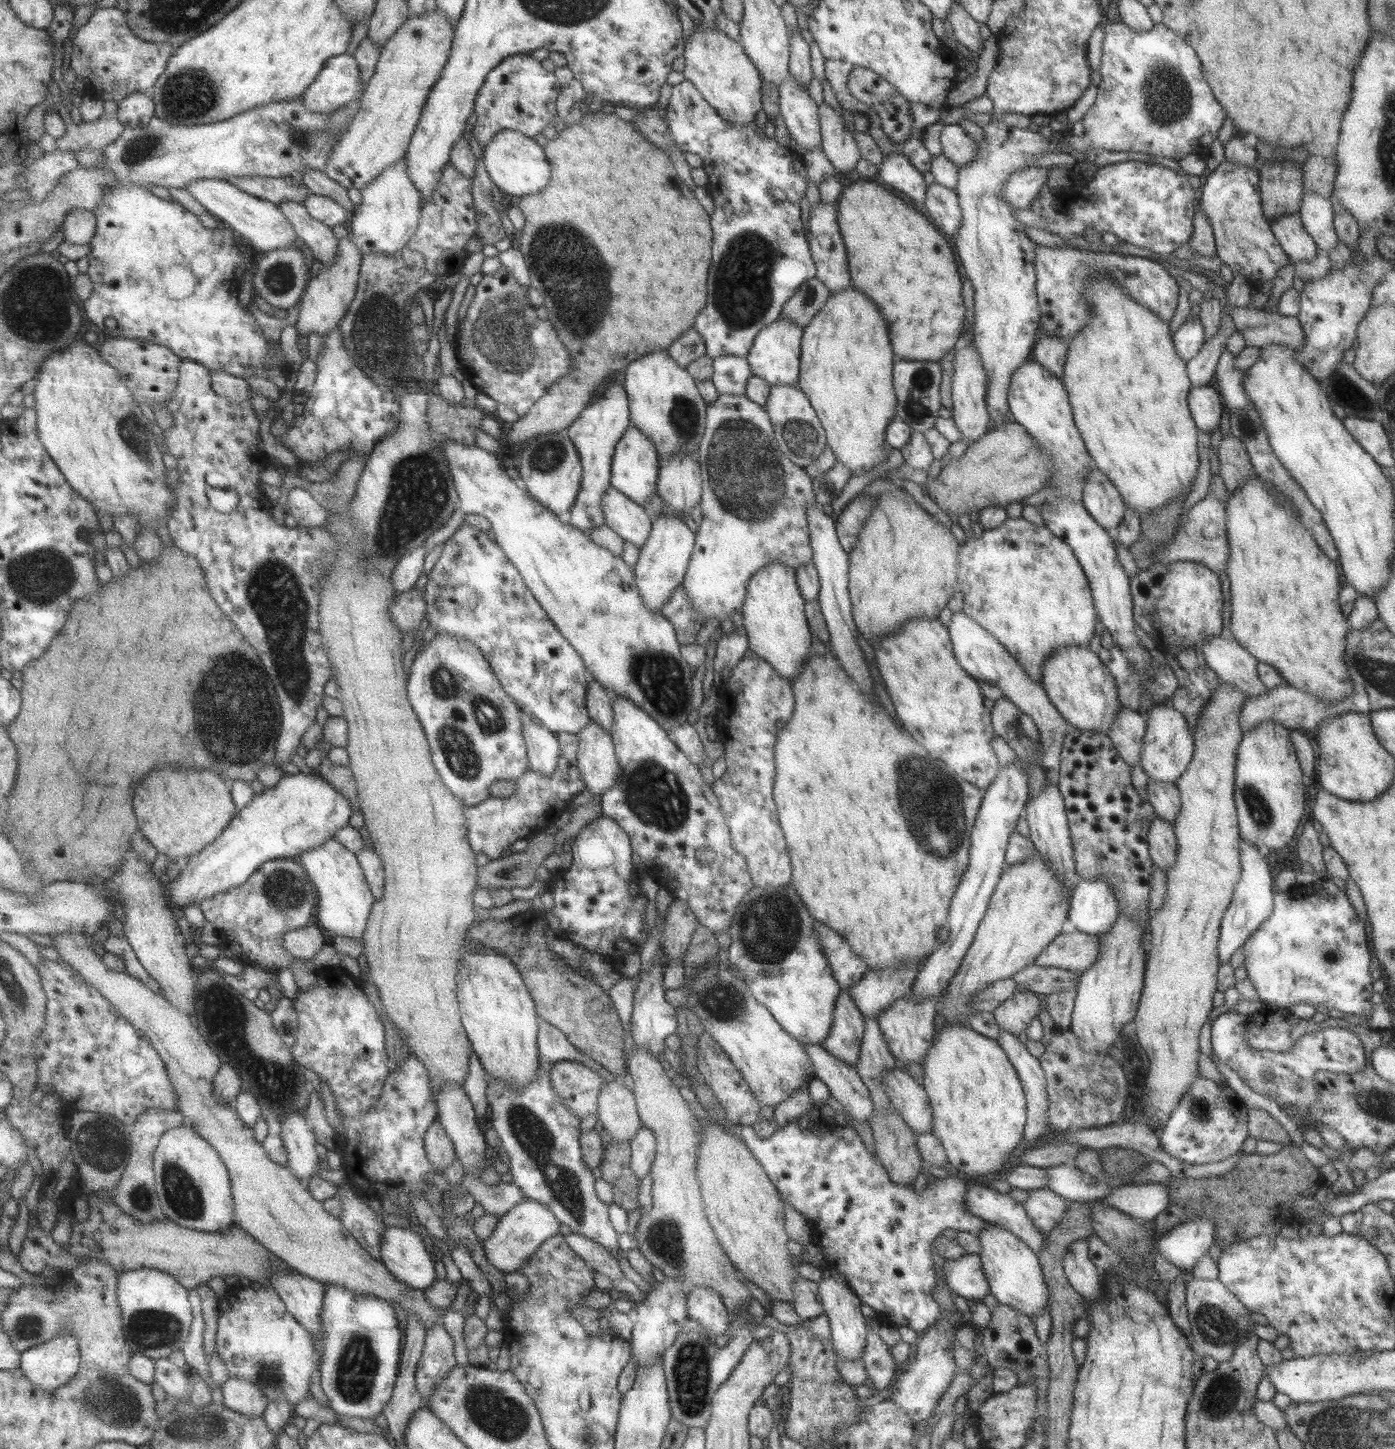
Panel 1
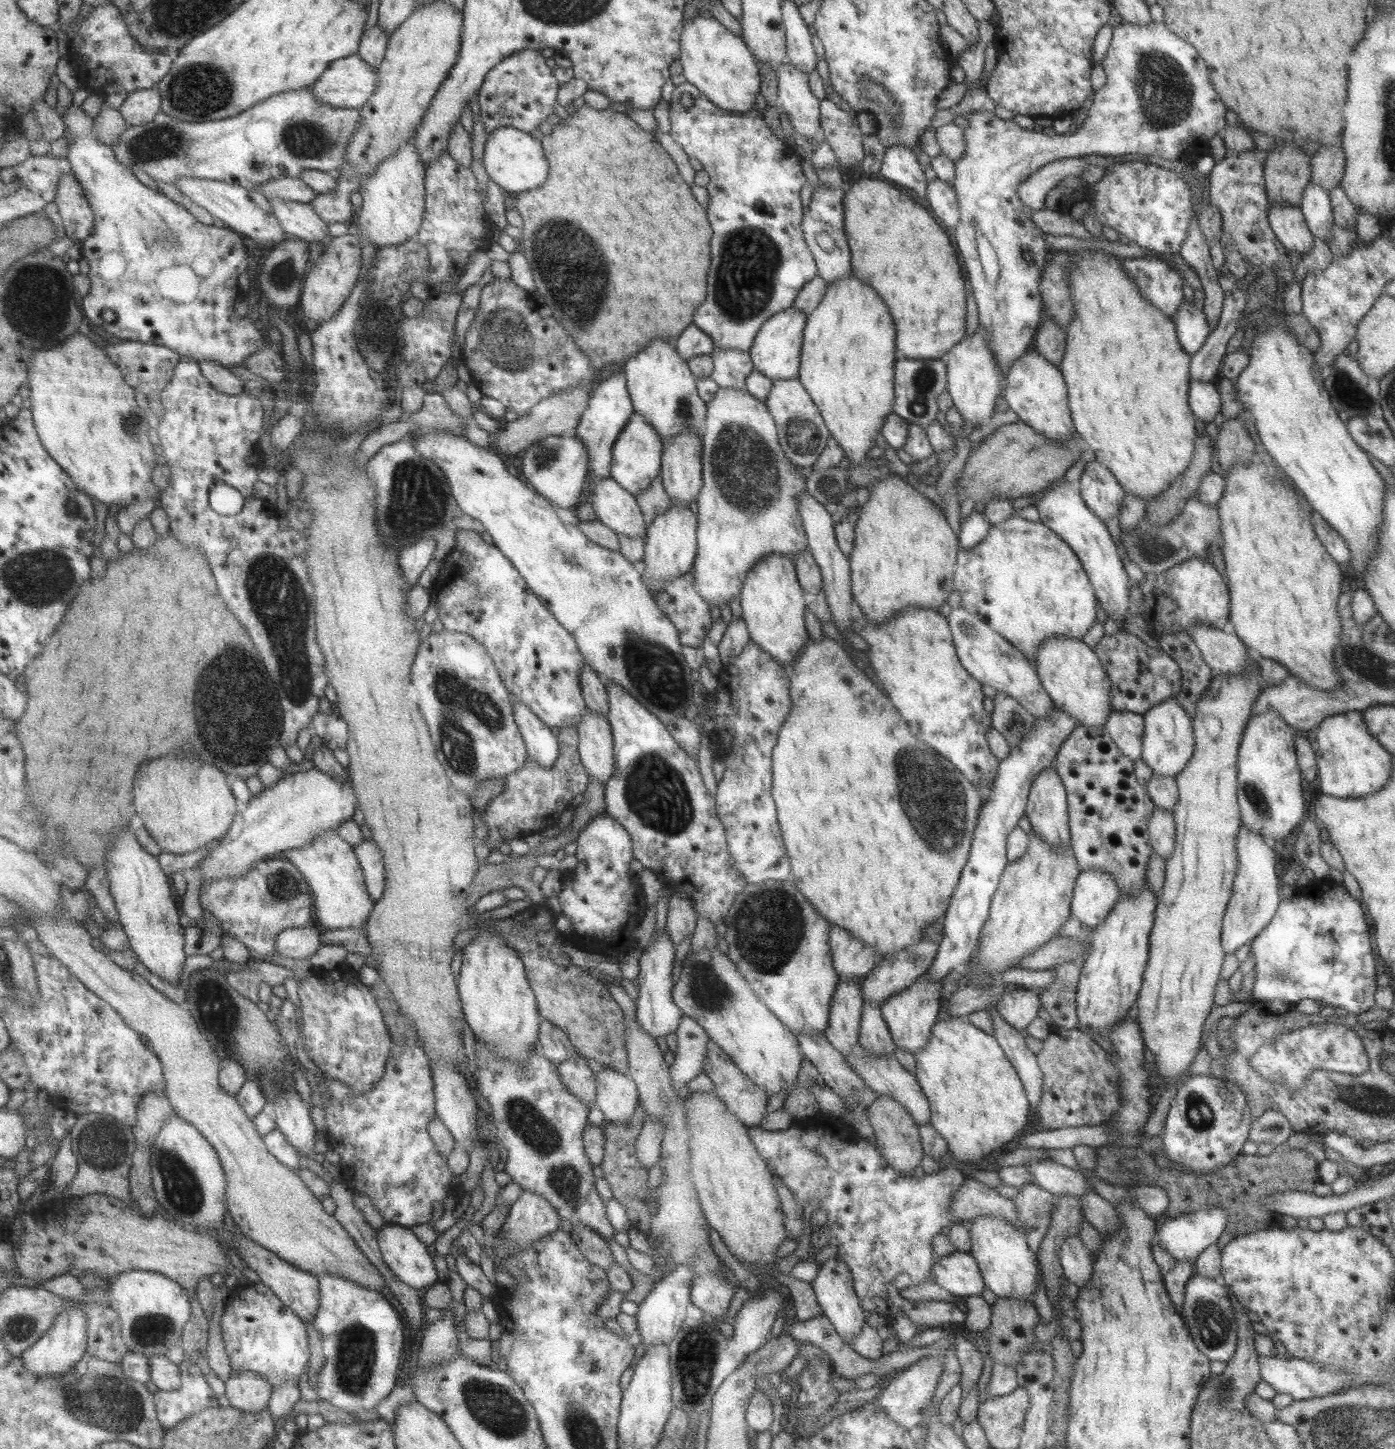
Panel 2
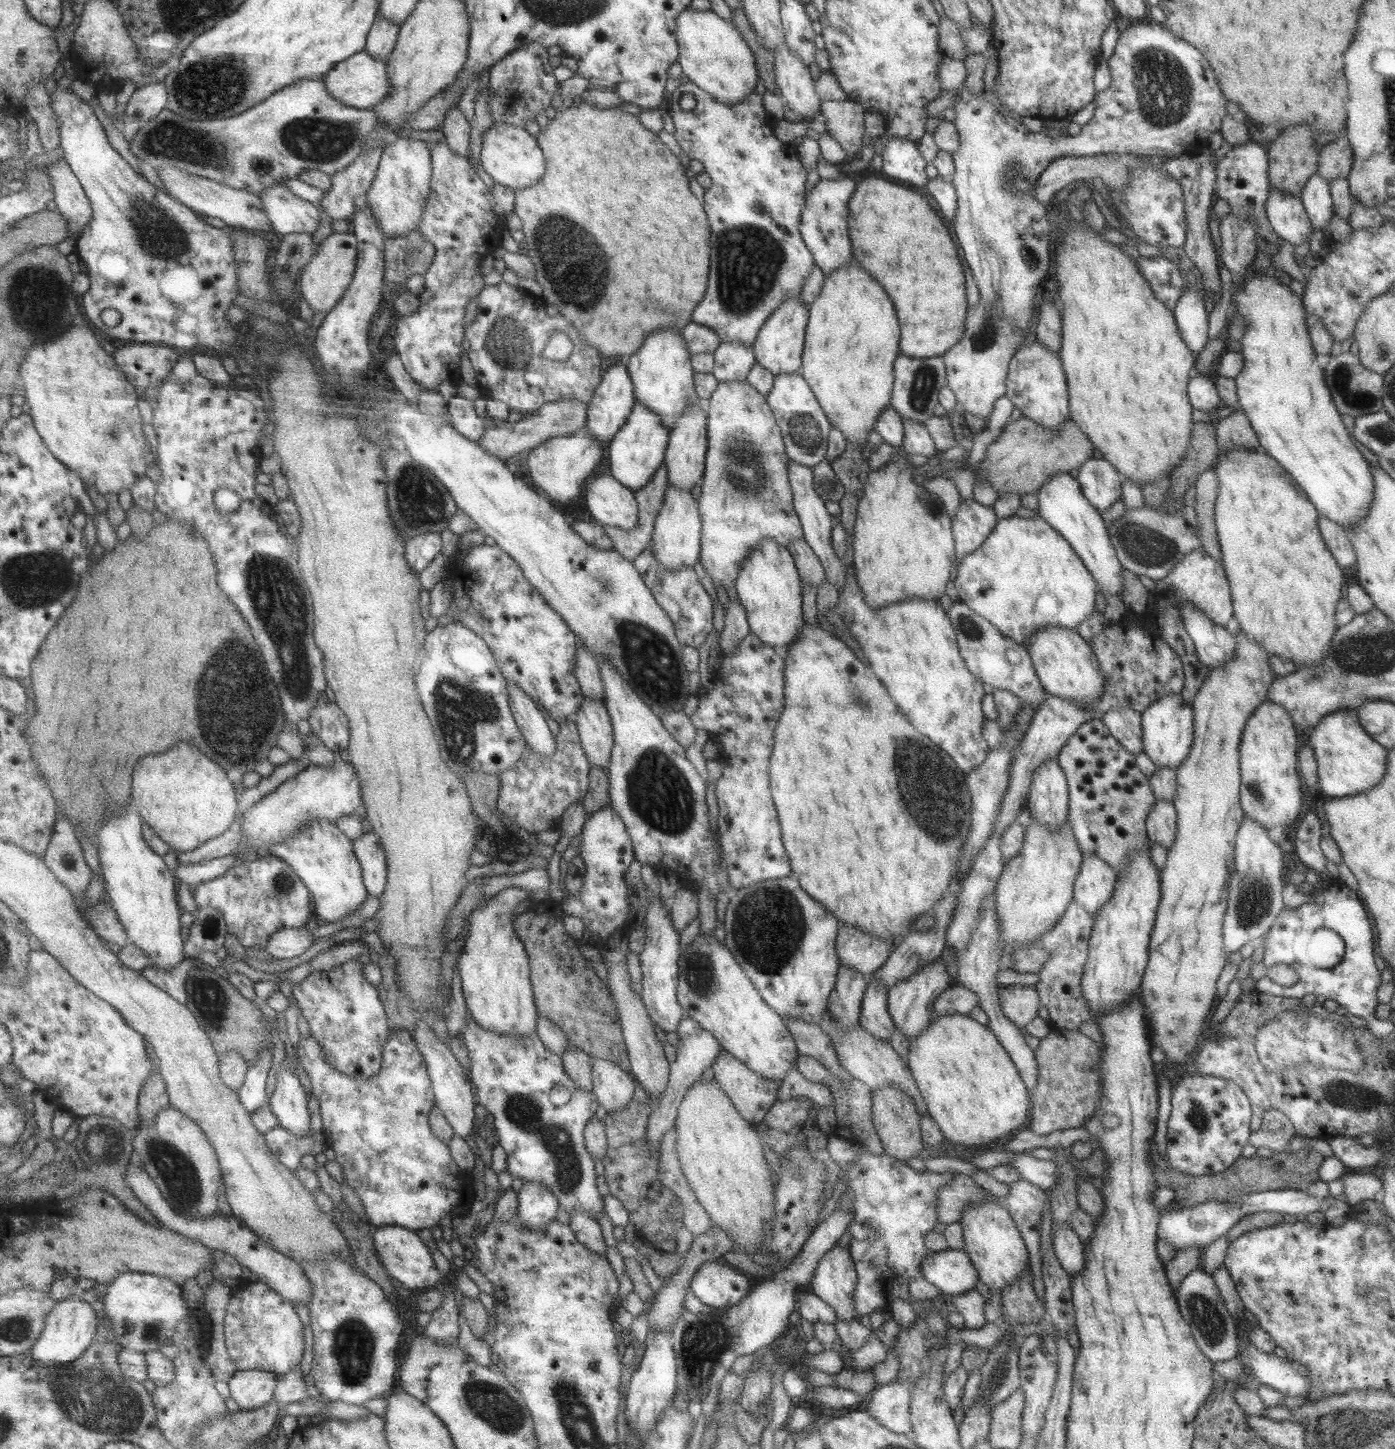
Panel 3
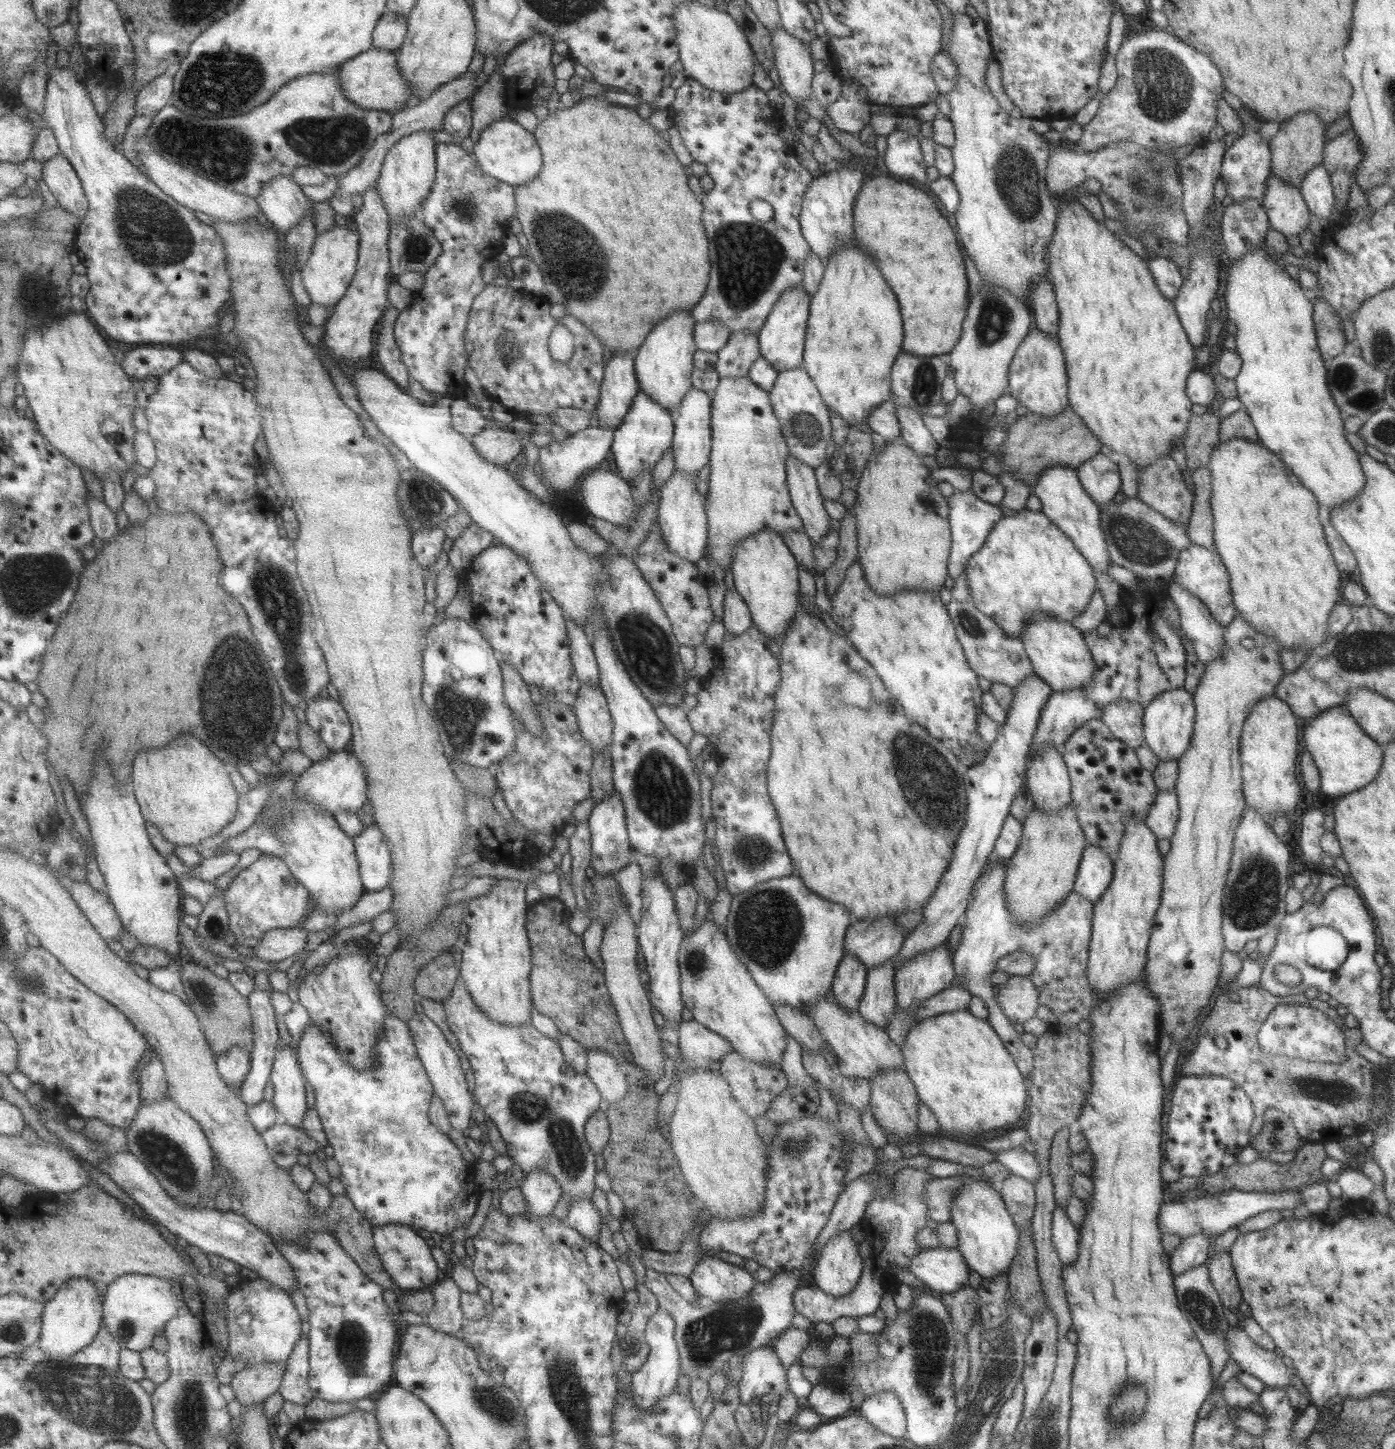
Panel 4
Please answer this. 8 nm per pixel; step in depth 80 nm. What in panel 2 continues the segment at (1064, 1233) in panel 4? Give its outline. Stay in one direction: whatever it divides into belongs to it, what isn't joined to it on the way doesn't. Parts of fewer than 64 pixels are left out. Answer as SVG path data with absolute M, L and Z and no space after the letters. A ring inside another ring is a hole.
M1075 1235L1071 1238L1066 1238L1060 1248L1059 1262L1063 1271L1064 1277L1078 1288L1086 1286L1092 1277L1093 1272L1093 1260L1092 1256L1088 1253L1085 1245L1081 1242L1081 1239Z

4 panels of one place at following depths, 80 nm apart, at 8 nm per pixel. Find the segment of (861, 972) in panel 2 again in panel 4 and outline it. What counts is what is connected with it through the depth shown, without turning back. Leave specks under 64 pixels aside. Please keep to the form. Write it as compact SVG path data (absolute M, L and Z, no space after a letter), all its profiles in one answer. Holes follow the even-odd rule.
M855 920L847 925L843 937L844 954L854 954L869 969L893 958L908 933L891 920Z

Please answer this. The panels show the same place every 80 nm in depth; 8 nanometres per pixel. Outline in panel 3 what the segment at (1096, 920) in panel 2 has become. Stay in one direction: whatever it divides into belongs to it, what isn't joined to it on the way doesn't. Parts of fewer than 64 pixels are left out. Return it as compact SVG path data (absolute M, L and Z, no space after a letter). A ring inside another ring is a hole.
M1091 855L1083 857L1074 882L1072 900L1087 914L1095 915L1113 894L1117 873Z

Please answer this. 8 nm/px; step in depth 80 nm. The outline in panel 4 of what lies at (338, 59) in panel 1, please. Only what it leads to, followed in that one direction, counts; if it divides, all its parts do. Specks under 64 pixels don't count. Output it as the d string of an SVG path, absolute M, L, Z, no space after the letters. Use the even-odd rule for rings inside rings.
M367 49L364 53L357 54L355 58L341 65L337 71L344 94L349 96L351 102L357 103L357 107L393 114L407 107L407 102L411 100L410 94L413 87L408 86L408 82L400 74L395 50Z

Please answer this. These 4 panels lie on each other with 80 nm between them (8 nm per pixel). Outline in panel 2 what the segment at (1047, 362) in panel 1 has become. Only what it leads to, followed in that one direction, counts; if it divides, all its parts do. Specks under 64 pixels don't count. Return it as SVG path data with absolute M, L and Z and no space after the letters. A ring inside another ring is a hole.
M1043 315L1043 321L1035 333L1035 351L1049 364L1059 368L1065 352L1065 339L1065 330L1057 326L1052 318Z

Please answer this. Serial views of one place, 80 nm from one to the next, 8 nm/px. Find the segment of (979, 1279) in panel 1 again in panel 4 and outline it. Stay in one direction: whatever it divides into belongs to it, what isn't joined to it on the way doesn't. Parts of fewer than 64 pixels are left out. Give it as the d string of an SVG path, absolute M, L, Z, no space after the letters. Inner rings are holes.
M939 1244L933 1248L923 1248L909 1261L908 1270L918 1278L930 1292L936 1295L952 1293L968 1284L970 1268L964 1261L962 1254L956 1248L944 1247Z

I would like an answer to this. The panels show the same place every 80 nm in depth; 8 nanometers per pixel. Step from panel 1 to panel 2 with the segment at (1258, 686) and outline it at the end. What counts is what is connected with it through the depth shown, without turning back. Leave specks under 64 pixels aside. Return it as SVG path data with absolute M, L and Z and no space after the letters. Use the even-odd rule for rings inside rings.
M1191 624L1190 637L1206 665L1216 673L1240 674L1248 668L1245 646L1235 633L1226 634L1207 624Z

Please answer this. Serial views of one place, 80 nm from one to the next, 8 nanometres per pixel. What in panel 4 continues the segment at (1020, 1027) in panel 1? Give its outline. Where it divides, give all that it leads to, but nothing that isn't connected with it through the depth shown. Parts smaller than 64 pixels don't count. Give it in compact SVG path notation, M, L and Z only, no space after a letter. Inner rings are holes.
M1029 976L1010 977L997 984L993 989L998 1005L1003 1014L1012 1022L1023 1024L1035 1016L1038 1002L1038 992Z

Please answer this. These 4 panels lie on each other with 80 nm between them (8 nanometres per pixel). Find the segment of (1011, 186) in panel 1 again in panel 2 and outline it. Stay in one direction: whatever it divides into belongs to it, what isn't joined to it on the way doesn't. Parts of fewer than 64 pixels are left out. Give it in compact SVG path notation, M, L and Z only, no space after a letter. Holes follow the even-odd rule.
M1061 158L1049 162L1041 169L1025 178L1015 189L1018 199L1023 206L1033 210L1045 208L1043 206L1044 196L1049 190L1068 176L1079 177L1085 167L1090 165L1083 158Z

